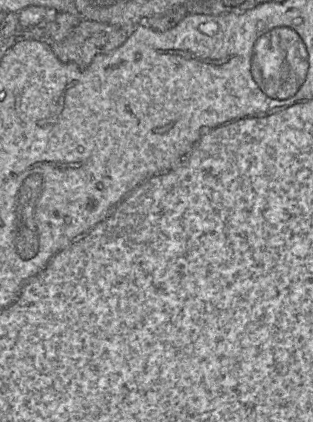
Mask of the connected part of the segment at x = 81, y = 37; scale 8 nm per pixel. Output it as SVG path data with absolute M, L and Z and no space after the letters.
M81 20L65 39L51 42L51 47L61 62L87 67L96 56L120 47L129 33L125 27Z

